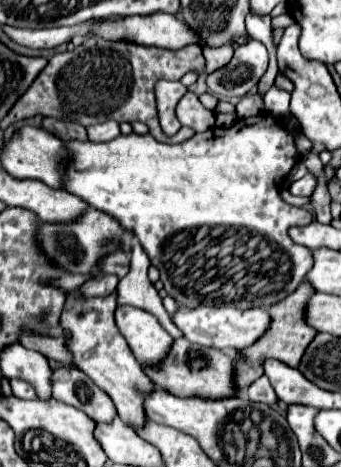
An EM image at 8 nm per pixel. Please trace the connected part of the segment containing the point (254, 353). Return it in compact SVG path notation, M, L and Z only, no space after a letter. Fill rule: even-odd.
M304 281L290 297L286 297L284 301L280 301L278 305L270 307L268 313L272 317L272 325L270 329L266 331L266 335L262 335L250 349L244 349L242 355L246 357L246 361L236 361L236 369L238 369L238 389L246 389L252 381L256 381L260 375L262 375L262 361L264 359L280 359L280 361L286 361L286 365L298 365L306 347L310 345L310 341L316 337L316 329L308 325L306 321L306 307L308 307L308 301L310 297L314 295L314 287Z

